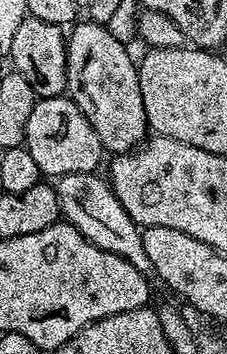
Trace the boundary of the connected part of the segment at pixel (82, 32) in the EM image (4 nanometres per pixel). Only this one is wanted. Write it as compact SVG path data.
M80 21L67 32L66 95L74 101L74 105L78 105L78 109L82 109L82 117L86 117L86 121L90 121L90 129L98 133L98 141L104 146L105 152L117 156L136 150L149 138L150 132L146 105L142 105L137 60L132 60L123 41L108 30L112 29L102 23Z

